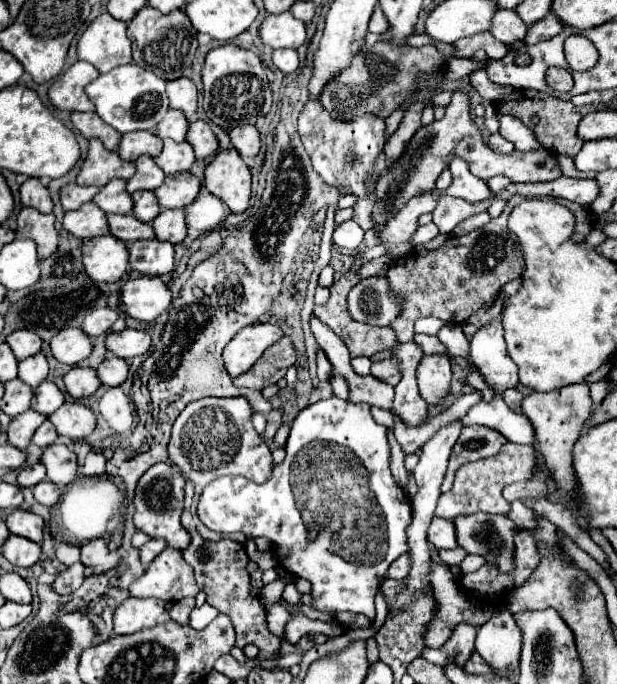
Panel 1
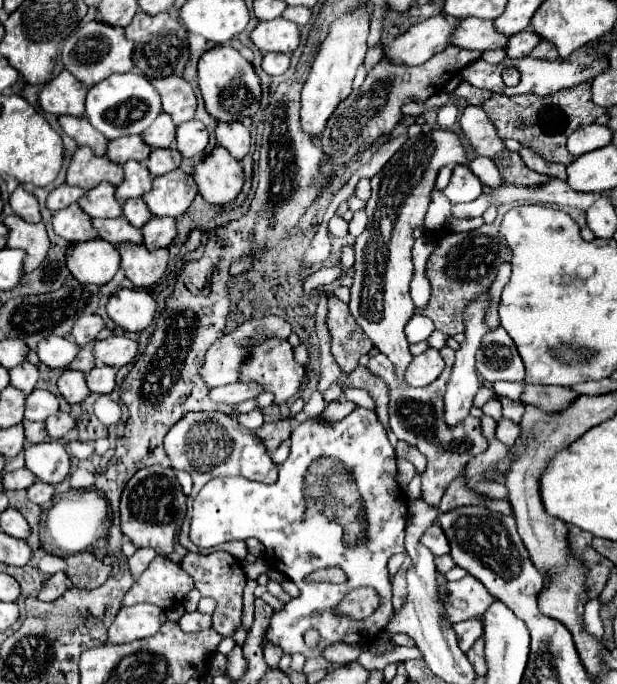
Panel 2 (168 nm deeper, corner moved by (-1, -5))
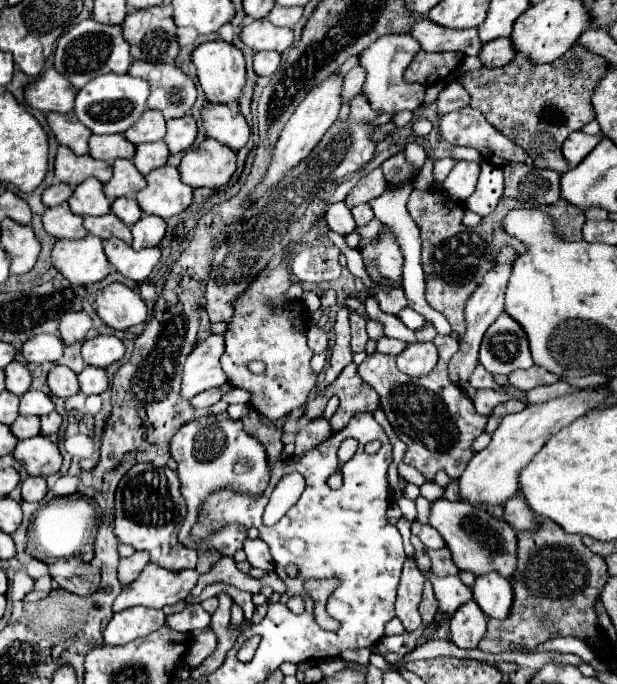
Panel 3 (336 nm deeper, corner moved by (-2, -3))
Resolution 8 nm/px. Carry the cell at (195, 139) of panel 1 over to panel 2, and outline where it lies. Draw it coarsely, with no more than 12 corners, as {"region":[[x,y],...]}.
{"region":[[193,119],[177,127],[183,157],[203,153],[209,133]]}

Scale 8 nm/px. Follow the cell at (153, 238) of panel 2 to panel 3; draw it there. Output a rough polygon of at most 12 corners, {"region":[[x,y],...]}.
{"region":[[140,217],[132,227],[132,247],[156,247],[166,223]]}

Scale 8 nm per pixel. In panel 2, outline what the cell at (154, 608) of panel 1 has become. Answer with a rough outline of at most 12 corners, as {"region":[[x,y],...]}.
{"region":[[147,603],[121,607],[109,643],[155,635],[163,609]]}

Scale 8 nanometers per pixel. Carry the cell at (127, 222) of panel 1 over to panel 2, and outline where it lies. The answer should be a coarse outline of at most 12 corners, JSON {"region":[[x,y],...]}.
{"region":[[93,219],[99,237],[119,245],[143,243],[141,229],[127,219]]}

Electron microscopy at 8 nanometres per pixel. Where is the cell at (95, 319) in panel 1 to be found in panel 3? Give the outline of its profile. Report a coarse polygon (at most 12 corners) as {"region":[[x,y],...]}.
{"region":[[84,311],[66,313],[58,325],[64,345],[84,341],[92,319]]}

